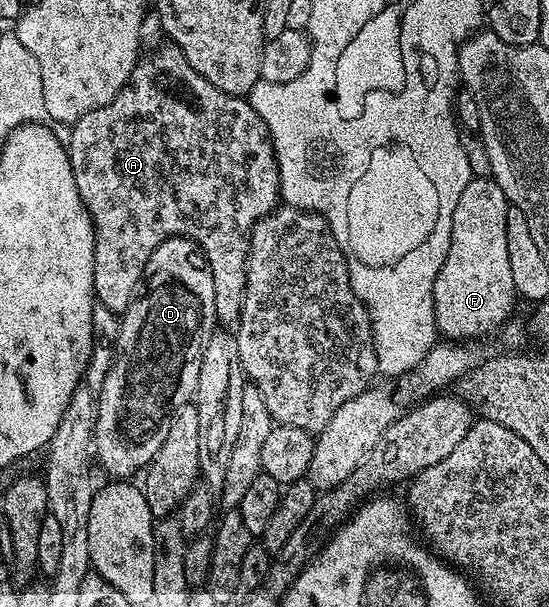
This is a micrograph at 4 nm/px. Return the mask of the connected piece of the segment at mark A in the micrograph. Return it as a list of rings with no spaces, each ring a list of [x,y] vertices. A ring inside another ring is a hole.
[[[171,44],[163,45],[137,61],[132,79],[120,92],[119,101],[124,102],[124,106],[117,105],[116,114],[110,115],[104,126],[92,134],[94,118],[87,114],[71,123],[72,135],[66,138],[74,184],[92,218],[92,293],[99,305],[118,316],[123,315],[143,283],[144,269],[154,248],[171,238],[189,238],[203,252],[214,276],[216,321],[232,328],[239,323],[244,303],[248,237],[252,235],[254,224],[276,209],[281,201],[276,153],[266,124],[254,112],[247,97],[214,88],[210,80],[190,68],[190,60],[186,60],[182,51]],[[135,106],[140,106],[140,130],[144,138],[136,138],[140,134],[138,127],[128,126]]]

